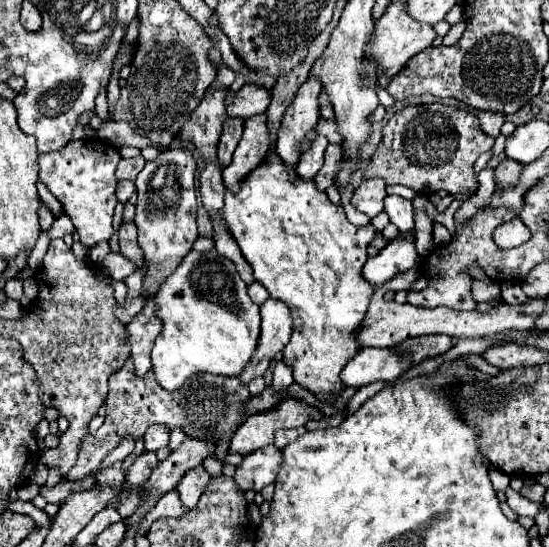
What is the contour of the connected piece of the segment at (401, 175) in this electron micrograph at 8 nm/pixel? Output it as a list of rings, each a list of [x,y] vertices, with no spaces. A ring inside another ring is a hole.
[[[439,102],[405,106],[385,124],[383,138],[369,158],[363,180],[381,178],[385,184],[403,184],[423,196],[431,196],[439,190],[449,194],[469,194],[479,188],[473,164],[479,154],[491,148],[493,138],[481,130],[473,112]]]

